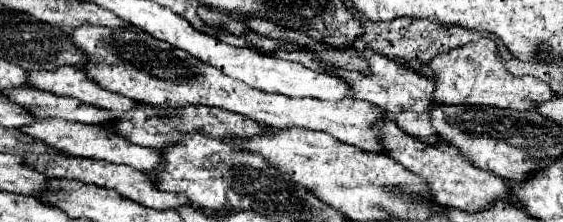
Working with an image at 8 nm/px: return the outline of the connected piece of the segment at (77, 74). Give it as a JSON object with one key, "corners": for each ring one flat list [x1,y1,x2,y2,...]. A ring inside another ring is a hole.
{"corners":[[65,65,53,71,29,71,27,81,33,87,55,93,59,97,75,97,79,101,87,101,87,105,99,105,99,109,107,111,129,111,135,101,117,93,111,93,99,87,95,81,87,79,81,67]]}

